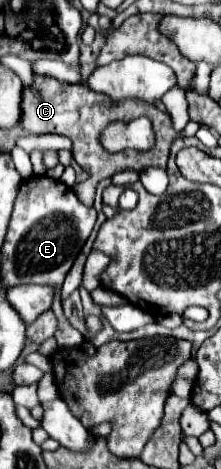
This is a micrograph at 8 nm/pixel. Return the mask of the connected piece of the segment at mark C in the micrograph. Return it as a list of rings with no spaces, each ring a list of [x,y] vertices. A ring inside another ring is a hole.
[[[35,76],[33,88],[23,92],[21,126],[31,134],[53,132],[53,134],[63,134],[73,140],[73,158],[89,174],[87,182],[73,188],[85,206],[93,206],[97,182],[103,178],[111,178],[115,172],[121,172],[121,170],[141,172],[145,168],[149,168],[151,164],[157,168],[167,168],[167,156],[169,156],[171,142],[175,138],[183,136],[183,132],[173,130],[171,118],[165,112],[161,112],[157,106],[155,106],[155,110],[151,110],[151,106],[143,106],[143,102],[111,102],[111,98],[107,98],[107,94],[97,94],[87,84],[63,84],[53,78],[41,78],[41,76]],[[133,116],[151,118],[157,140],[163,140],[163,146],[155,146],[149,152],[117,152],[117,154],[107,152],[99,144],[99,138],[97,138],[99,132],[113,120],[129,120]]]

